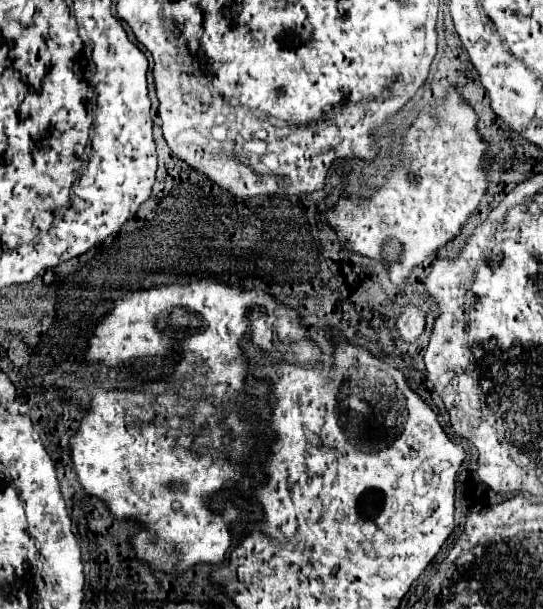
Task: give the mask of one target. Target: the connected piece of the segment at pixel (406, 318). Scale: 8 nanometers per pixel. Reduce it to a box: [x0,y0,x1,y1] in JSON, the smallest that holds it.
[397,306,425,344]

